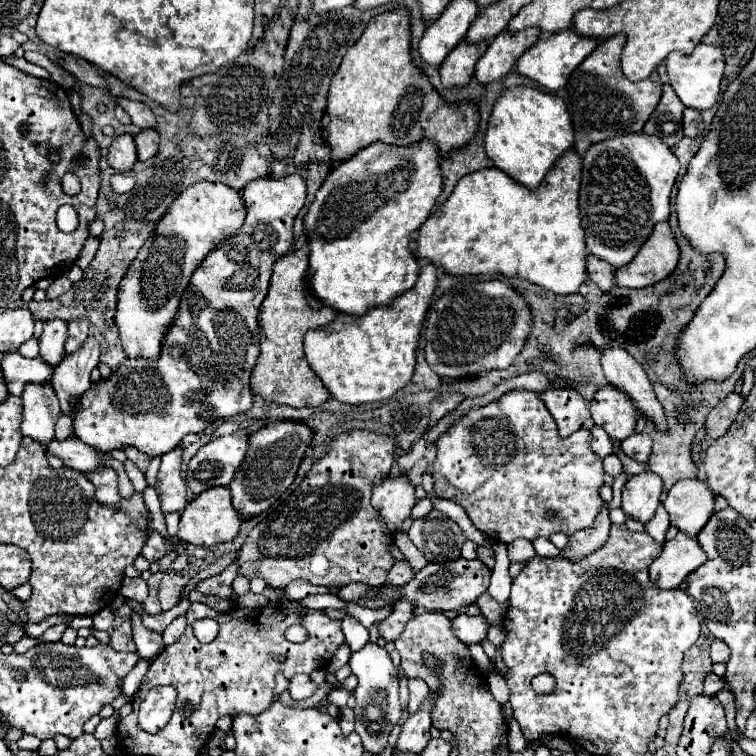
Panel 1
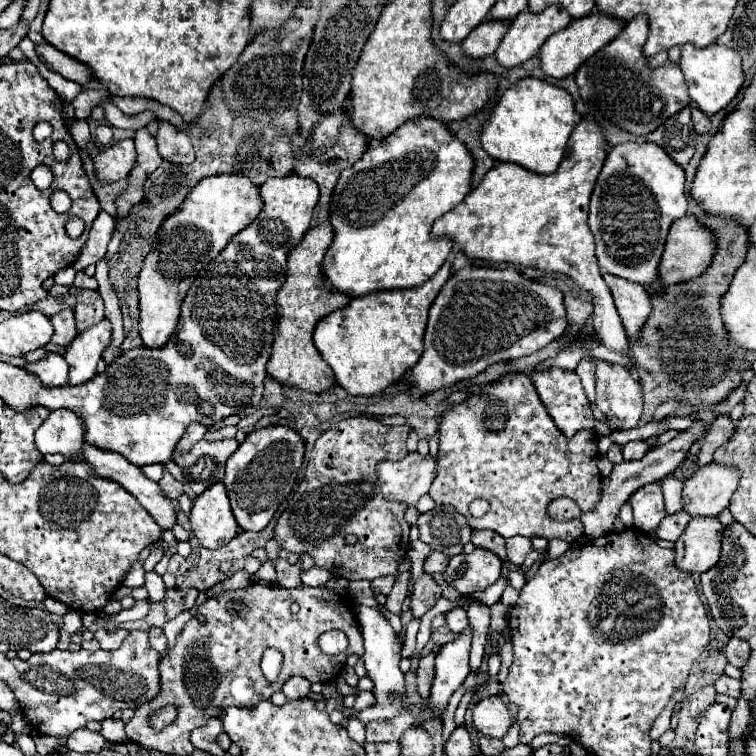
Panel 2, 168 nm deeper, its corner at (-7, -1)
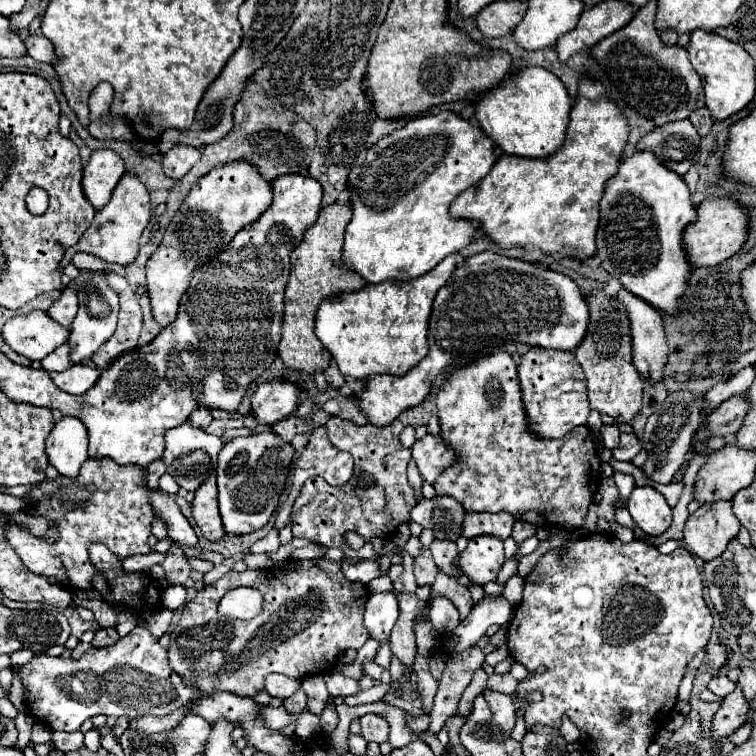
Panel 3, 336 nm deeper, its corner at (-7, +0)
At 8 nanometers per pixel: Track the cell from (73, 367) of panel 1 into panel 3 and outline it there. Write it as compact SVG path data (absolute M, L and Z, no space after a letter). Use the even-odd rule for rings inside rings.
M81 270L81 274L75 278L79 280L79 290L77 290L77 296L79 296L79 312L73 320L73 326L71 326L71 336L69 336L69 348L71 348L71 362L73 364L81 364L83 360L89 360L93 356L93 352L103 344L107 342L115 328L117 328L117 312L119 312L119 298L117 294L107 286L105 282L105 276L99 276L99 274L93 274L93 272L87 272L87 270Z

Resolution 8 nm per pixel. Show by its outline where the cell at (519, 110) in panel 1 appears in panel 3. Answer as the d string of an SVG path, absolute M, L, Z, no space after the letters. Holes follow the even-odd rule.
M531 66L523 72L505 78L505 82L485 92L475 108L483 132L501 148L503 154L523 158L547 158L553 156L565 142L571 112L571 96L563 82L539 68Z

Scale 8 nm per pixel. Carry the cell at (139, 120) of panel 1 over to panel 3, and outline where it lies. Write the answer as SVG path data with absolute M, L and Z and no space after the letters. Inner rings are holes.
M175 146L167 154L163 154L163 172L169 178L179 180L193 168L199 158L201 150L195 150L193 146Z

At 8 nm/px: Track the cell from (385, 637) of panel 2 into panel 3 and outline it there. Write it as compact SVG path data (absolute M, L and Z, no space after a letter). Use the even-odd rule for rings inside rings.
M395 592L369 596L365 604L365 628L371 638L375 638L379 644L387 644L395 620L397 620Z

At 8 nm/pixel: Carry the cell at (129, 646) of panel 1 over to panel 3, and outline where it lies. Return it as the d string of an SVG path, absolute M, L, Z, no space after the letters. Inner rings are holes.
M103 628L103 630L99 630L97 634L95 634L95 638L93 638L93 646L111 646L111 644L115 644L119 640L119 634L117 634L117 630L115 628Z

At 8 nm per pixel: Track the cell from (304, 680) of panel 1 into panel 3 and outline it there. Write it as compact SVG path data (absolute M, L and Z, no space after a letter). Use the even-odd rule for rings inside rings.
M269 674L267 680L265 680L265 690L267 690L271 696L277 696L277 698L289 698L289 696L293 696L299 688L301 688L301 682L299 682L299 680L287 678L287 676L283 676L283 674Z

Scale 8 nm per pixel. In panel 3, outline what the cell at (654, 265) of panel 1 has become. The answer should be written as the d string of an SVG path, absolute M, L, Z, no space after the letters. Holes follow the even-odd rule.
M711 198L703 200L697 206L697 220L685 228L683 252L693 270L717 266L723 260L731 258L735 252L739 252L745 238L747 238L747 214L743 212L743 208L729 198Z

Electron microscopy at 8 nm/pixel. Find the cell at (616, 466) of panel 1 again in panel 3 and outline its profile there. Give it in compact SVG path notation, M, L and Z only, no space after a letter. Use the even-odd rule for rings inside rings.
M603 426L603 428L601 428L601 440L603 440L605 448L613 450L615 446L619 446L619 434L621 434L621 432L619 432L615 426Z

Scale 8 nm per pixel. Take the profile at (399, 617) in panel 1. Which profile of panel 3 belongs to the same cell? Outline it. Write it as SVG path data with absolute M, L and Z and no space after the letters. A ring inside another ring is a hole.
M421 550L421 554L415 558L415 580L417 586L431 586L437 576L437 566L433 562L433 556L429 550Z

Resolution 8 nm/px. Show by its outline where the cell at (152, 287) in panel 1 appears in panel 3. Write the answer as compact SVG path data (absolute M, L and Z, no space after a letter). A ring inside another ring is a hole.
M245 160L217 166L197 180L183 202L185 206L169 222L153 258L147 260L147 292L153 308L153 318L155 322L159 322L159 326L165 328L175 322L179 300L189 288L195 268L205 262L203 256L217 252L223 246L227 248L233 236L247 224L255 222L269 208L271 202L271 182L263 180L257 168ZM189 214L203 214L203 230L193 228L193 220L187 218ZM209 220L213 224L209 224Z

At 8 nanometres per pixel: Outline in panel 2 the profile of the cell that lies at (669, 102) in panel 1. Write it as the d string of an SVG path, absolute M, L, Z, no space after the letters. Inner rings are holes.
M685 107L679 115L667 119L667 123L657 127L645 139L657 143L677 165L685 167L695 153L695 139L697 139L697 133L691 123L691 109Z

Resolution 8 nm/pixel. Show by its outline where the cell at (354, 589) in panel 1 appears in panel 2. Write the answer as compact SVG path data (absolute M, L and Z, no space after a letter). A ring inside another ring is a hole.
M383 575L383 577L377 577L377 579L373 579L373 581L371 581L371 589L373 589L373 591L381 591L381 593L389 595L389 593L391 593L393 583L395 583L395 575Z

